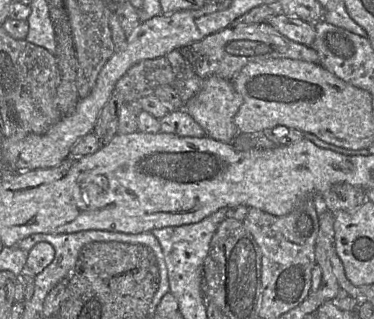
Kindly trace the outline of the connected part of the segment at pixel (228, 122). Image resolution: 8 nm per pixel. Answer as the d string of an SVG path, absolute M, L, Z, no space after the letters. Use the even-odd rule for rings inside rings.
M211 76L201 90L184 106L189 114L212 139L232 143L240 133L234 117L243 103L242 96L230 80Z

